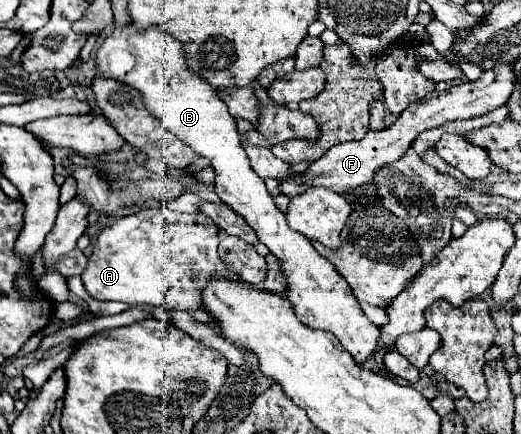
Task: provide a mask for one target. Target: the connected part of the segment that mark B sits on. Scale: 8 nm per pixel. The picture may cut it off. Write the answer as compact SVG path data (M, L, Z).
M129 23L125 31L113 31L97 51L95 77L115 79L127 87L137 89L143 95L143 105L149 113L161 119L165 127L197 155L211 161L211 169L215 171L217 197L237 215L241 215L255 231L259 241L267 245L269 253L277 257L279 267L287 279L287 289L279 295L283 295L293 305L297 319L311 329L333 333L353 355L353 359L363 363L377 349L381 335L379 327L365 317L359 301L353 299L347 281L335 271L335 267L315 251L305 235L289 229L285 215L275 207L275 201L269 195L263 179L257 177L249 165L245 149L241 147L235 117L217 97L217 91L207 87L209 83L201 83L201 79L197 79L197 75L185 67L181 43L177 43L177 39L159 27L137 31Z

